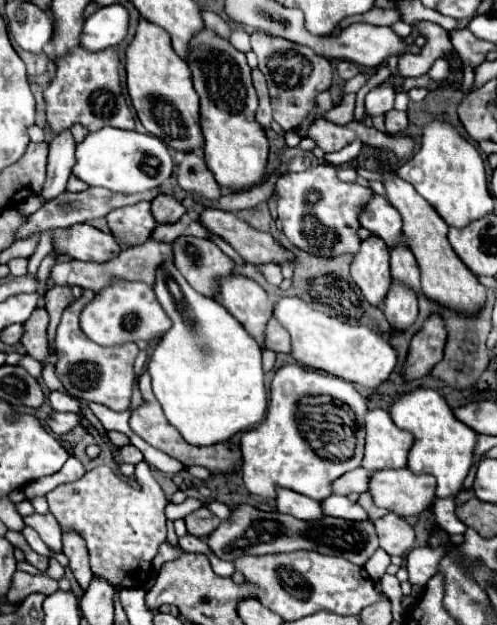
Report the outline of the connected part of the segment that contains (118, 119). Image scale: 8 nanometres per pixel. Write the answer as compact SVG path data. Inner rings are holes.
M81 46L71 50L57 64L55 80L45 90L47 124L51 126L51 130L57 134L61 130L71 128L77 122L81 122L89 130L99 130L103 126L115 126L123 130L135 128L117 72L119 72L117 46L105 48L101 52L83 50Z

